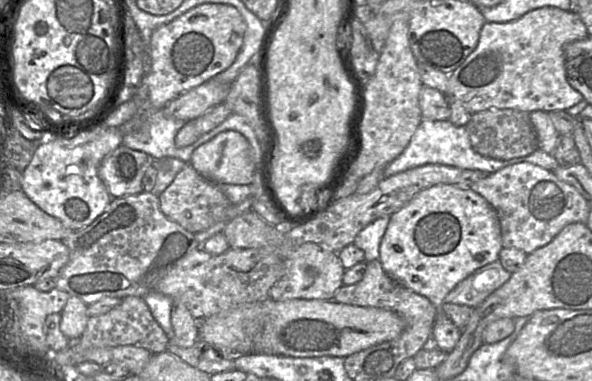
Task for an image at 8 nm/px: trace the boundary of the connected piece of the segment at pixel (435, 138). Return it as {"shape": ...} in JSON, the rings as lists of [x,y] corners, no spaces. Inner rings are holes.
{"shape":[[[422,119],[405,150],[385,167],[383,178],[426,164],[440,164],[493,173],[501,168],[517,163],[532,163],[550,171],[555,170],[559,166],[558,161],[552,154],[545,153],[542,150],[536,150],[525,157],[517,157],[509,160],[484,157],[473,150],[466,126],[456,126],[449,120]]]}

